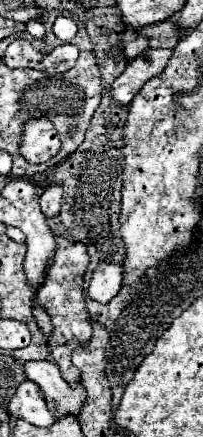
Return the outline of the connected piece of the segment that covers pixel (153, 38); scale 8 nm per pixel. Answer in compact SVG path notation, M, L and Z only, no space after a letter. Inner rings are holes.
M166 21L140 27L138 35L144 35L146 39L150 39L150 47L168 47L168 49L172 49L180 39L180 33L176 33L176 27Z

